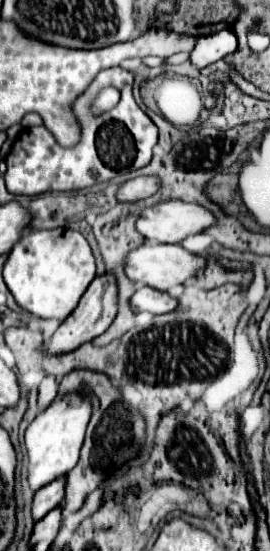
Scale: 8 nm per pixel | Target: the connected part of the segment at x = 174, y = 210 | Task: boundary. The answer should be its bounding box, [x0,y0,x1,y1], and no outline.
[137,199,217,243]

